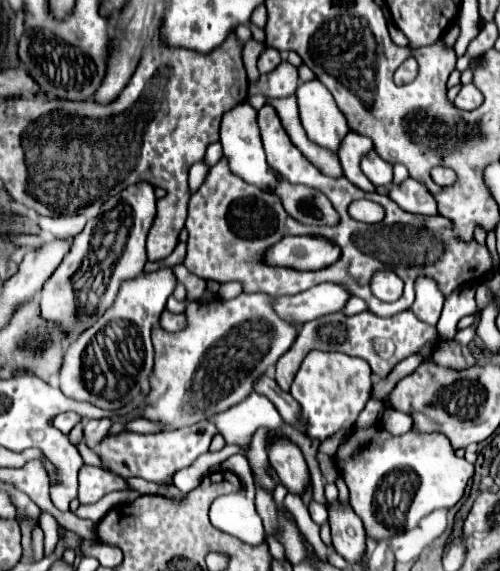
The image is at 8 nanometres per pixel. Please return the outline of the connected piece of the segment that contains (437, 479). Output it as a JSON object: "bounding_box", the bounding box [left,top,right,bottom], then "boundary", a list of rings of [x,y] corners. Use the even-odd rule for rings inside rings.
{"bounding_box":[334,424,474,542],"boundary":[[[378,424],[356,428],[342,440],[334,460],[348,486],[350,505],[364,522],[366,538],[374,538],[376,542],[400,534],[402,526],[404,530],[416,528],[424,516],[438,508],[452,508],[462,498],[474,474],[470,462],[454,456],[454,448],[444,434],[410,430],[394,436]],[[350,442],[356,444],[356,450],[344,456],[344,448]]]}

